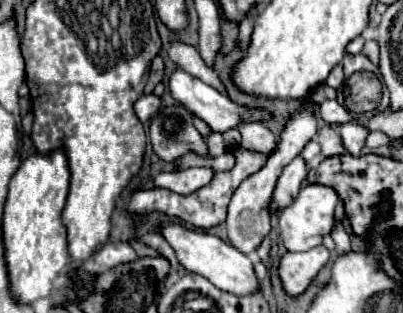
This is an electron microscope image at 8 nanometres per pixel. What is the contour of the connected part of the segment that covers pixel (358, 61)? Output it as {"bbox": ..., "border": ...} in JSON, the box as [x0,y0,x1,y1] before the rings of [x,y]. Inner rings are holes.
{"bbox":[342,54,384,83],"border":[[[358,54],[358,56],[344,56],[344,60],[342,60],[342,68],[344,68],[344,76],[348,78],[350,74],[354,74],[354,72],[360,72],[360,70],[368,70],[368,72],[374,72],[379,78],[379,80],[384,83],[384,79],[380,74],[380,70],[378,70],[378,66],[374,66],[366,56],[362,56],[362,54]]]}

